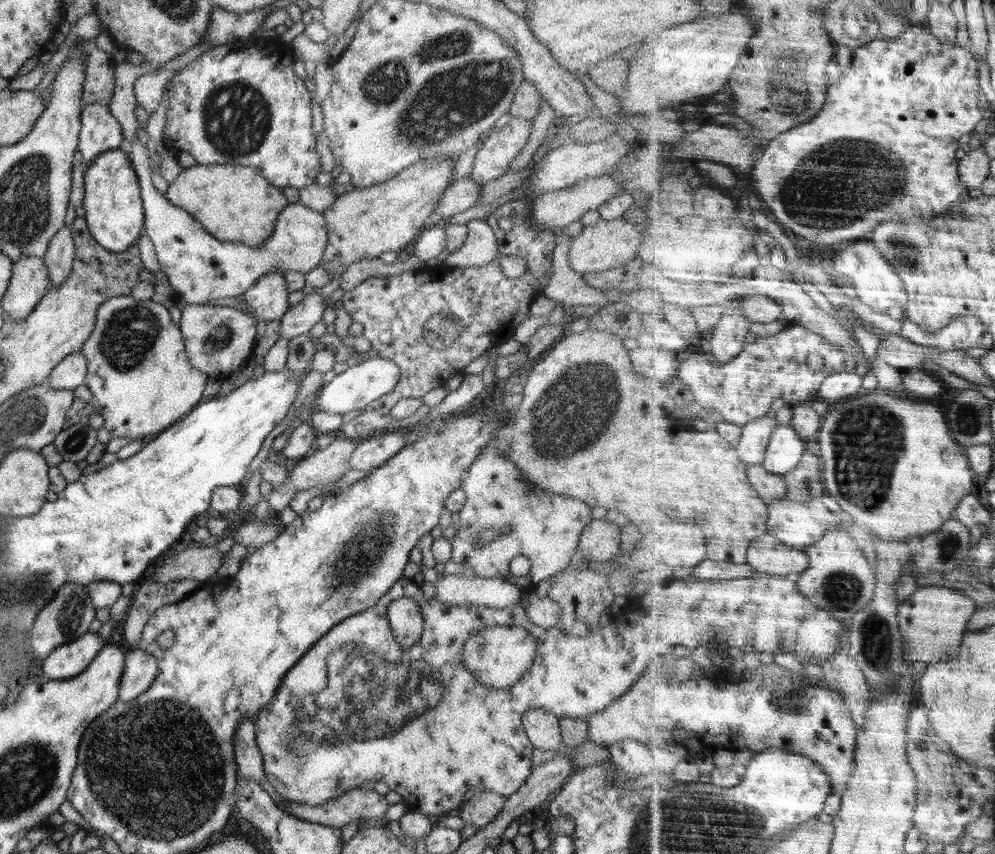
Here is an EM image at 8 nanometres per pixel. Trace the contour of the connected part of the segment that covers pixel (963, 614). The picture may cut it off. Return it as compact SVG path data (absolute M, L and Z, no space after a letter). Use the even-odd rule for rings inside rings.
M931 586L916 591L899 610L901 629L909 646L908 658L914 661L950 660L960 652L968 623L979 609L966 590ZM938 652L944 652L942 656ZM952 652L952 654L950 654Z

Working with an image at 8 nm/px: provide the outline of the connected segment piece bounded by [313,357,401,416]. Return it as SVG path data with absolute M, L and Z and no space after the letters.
M371 357L358 365L351 362L346 371L337 374L328 384L323 385L316 396L313 409L343 416L352 410L366 408L381 396L392 392L400 375L398 366L385 357Z

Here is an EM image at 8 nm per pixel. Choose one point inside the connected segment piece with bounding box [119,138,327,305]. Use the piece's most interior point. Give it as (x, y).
(200, 268)

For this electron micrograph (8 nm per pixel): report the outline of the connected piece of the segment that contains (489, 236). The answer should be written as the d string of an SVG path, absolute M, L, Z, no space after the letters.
M472 219L467 224L467 240L457 253L451 254L443 266L461 270L486 266L500 257L497 236L486 220Z

